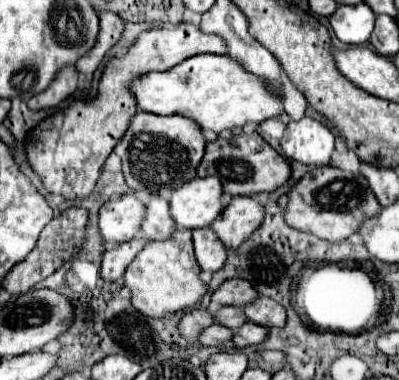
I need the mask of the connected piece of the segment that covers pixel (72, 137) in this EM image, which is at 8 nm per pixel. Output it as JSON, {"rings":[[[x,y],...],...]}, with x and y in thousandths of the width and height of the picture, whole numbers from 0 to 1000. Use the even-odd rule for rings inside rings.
{"rings":[[[461,55],[446,66],[381,71],[346,92],[346,103],[321,124],[316,145],[281,150],[256,187],[241,255],[175,261],[160,287],[125,297],[70,345],[60,376],[65,413],[90,461],[105,471],[110,497],[155,524],[221,518],[251,461],[251,439],[316,350],[326,313],[346,292],[346,282],[336,287],[341,266],[321,245],[321,218],[366,187],[416,187],[431,182],[431,171],[501,139],[571,145],[571,118],[561,103],[551,103],[551,92],[506,87],[496,66]]]}

